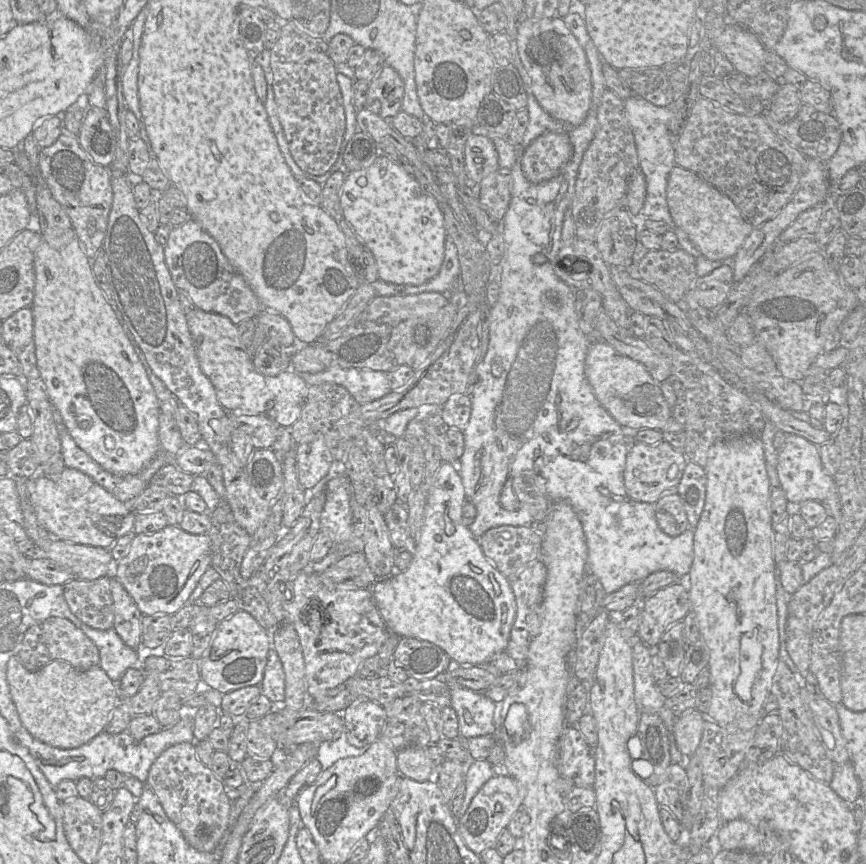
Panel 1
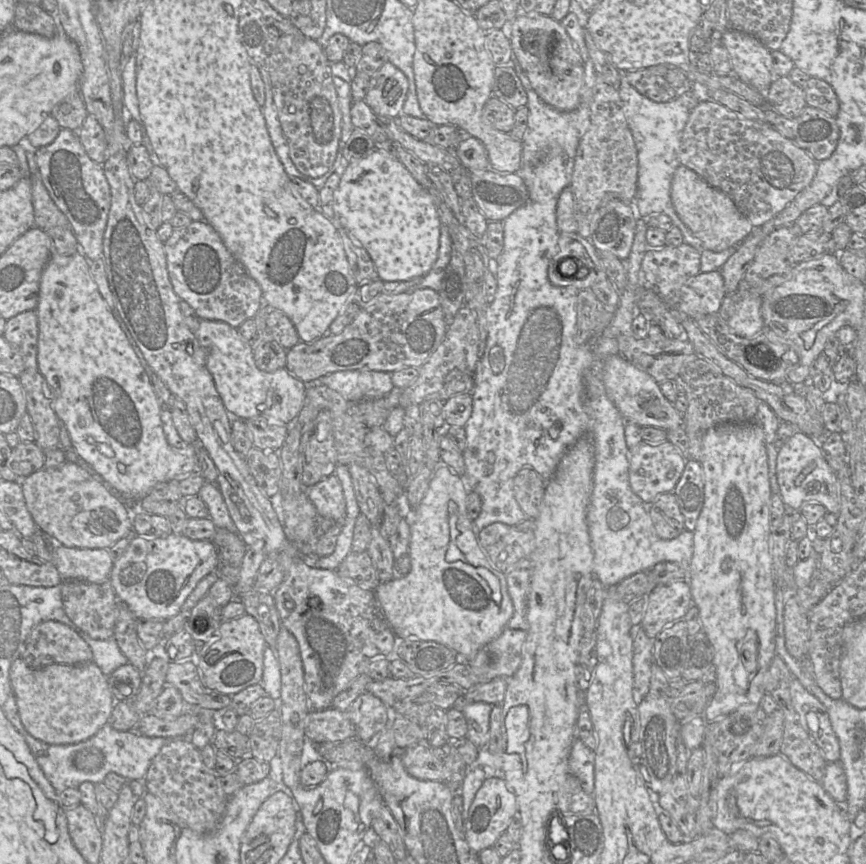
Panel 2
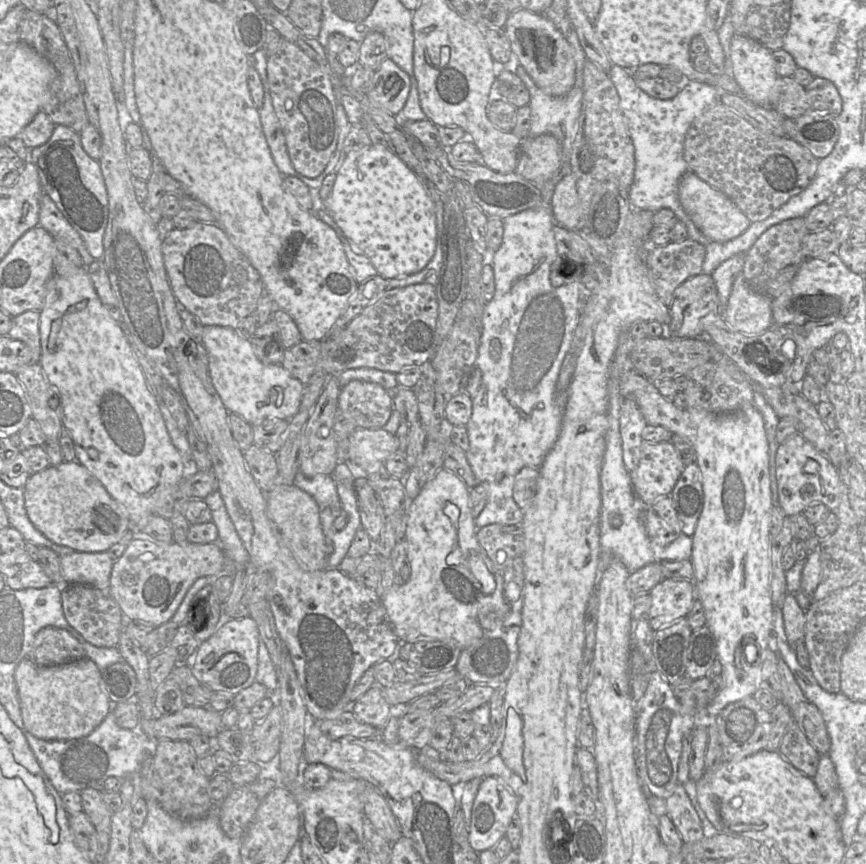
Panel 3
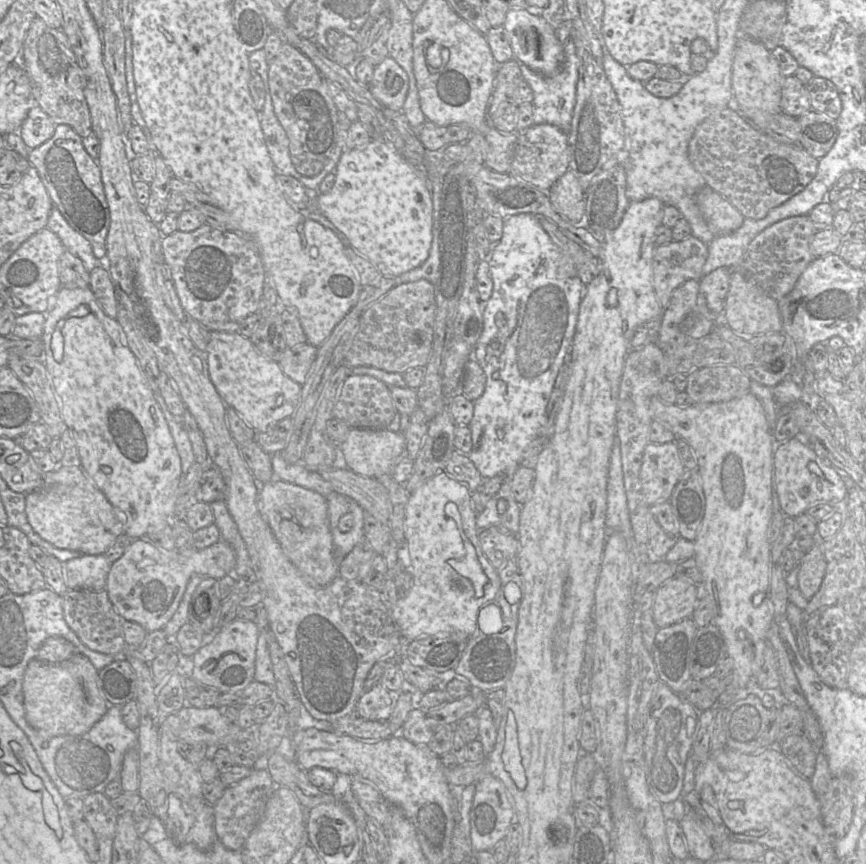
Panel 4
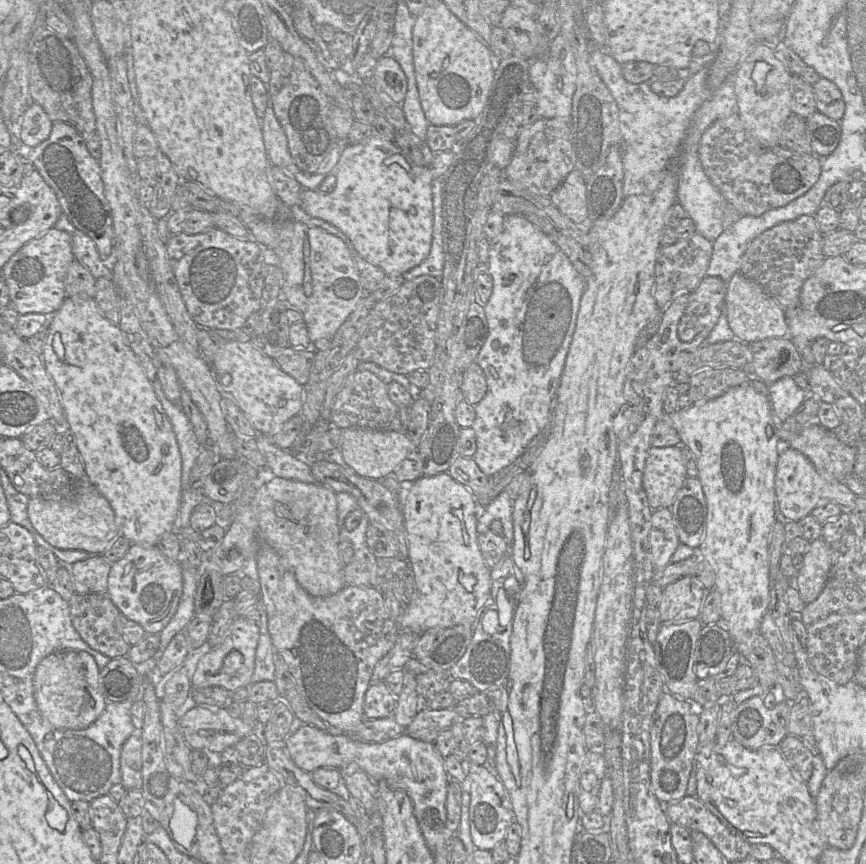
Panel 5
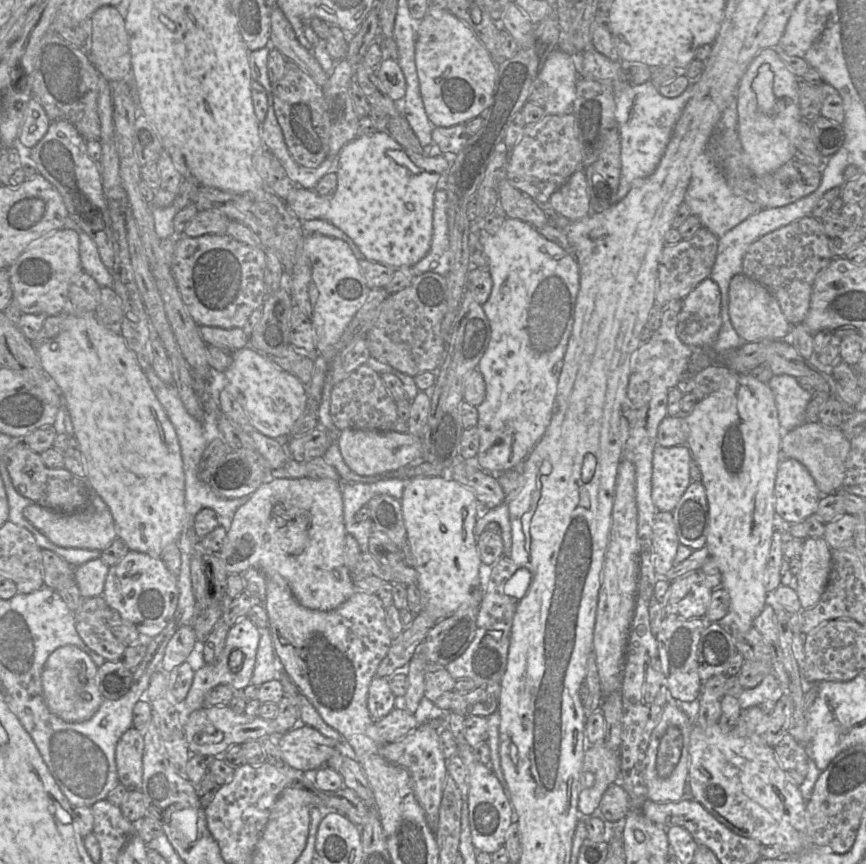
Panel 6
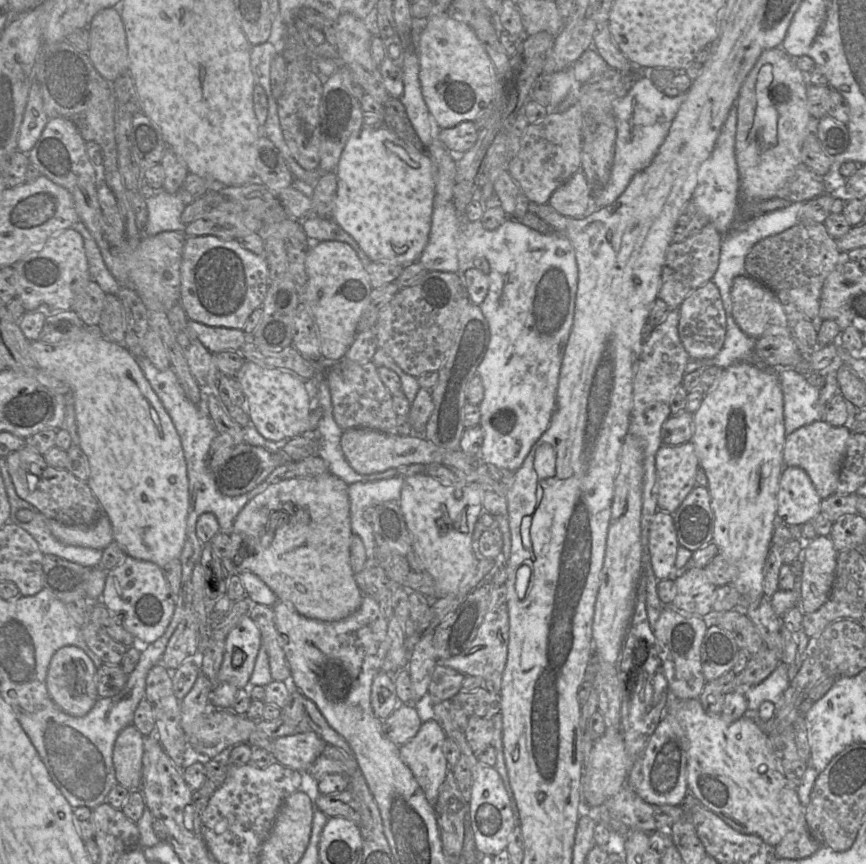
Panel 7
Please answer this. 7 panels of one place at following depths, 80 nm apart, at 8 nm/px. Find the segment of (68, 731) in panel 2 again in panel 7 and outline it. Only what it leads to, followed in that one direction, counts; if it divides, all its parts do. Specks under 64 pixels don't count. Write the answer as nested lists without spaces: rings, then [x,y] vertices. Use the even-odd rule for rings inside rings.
[[[64,646],[52,656],[47,676],[46,687],[52,701],[65,713],[73,717],[85,716],[99,698],[96,688],[96,672],[93,661],[79,647]]]

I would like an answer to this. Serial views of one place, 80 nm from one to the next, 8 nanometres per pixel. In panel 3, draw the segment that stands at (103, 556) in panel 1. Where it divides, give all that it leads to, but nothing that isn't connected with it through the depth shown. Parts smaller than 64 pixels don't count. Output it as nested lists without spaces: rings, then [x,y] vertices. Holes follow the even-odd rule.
[[[77,552],[60,556],[63,583],[109,587],[112,559],[106,552]]]

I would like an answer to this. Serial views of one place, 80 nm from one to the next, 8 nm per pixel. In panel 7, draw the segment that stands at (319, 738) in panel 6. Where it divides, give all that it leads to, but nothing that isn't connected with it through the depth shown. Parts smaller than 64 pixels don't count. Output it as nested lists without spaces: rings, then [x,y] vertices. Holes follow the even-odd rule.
[[[306,730],[272,740],[271,754],[285,767],[308,772],[327,743],[314,731]]]

